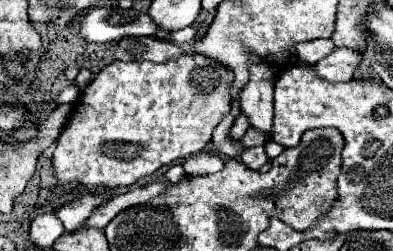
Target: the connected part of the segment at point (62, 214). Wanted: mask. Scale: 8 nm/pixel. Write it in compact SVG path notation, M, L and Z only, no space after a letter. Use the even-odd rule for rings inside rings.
M87 193L87 195L81 195L79 199L71 201L71 203L65 203L61 205L55 213L57 217L61 219L65 231L77 231L89 217L91 213L101 207L107 199L103 195L93 195L93 193Z

